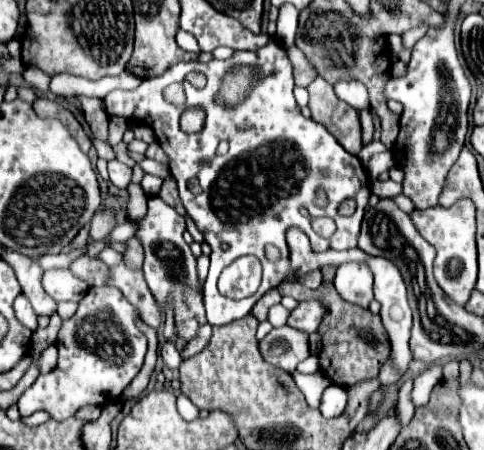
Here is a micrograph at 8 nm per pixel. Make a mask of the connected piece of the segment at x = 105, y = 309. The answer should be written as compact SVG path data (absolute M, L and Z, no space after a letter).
M91 287L81 299L77 313L63 323L57 335L59 363L47 375L39 375L37 381L19 397L21 417L29 417L35 411L47 411L53 419L67 419L75 415L83 405L105 405L117 399L131 379L139 373L145 353L147 337L137 327L139 309L131 305L115 287Z

